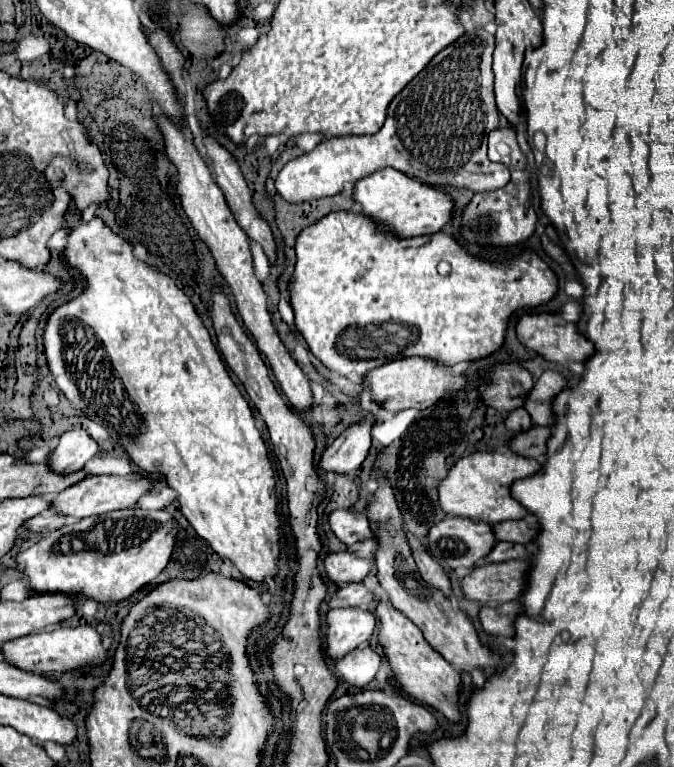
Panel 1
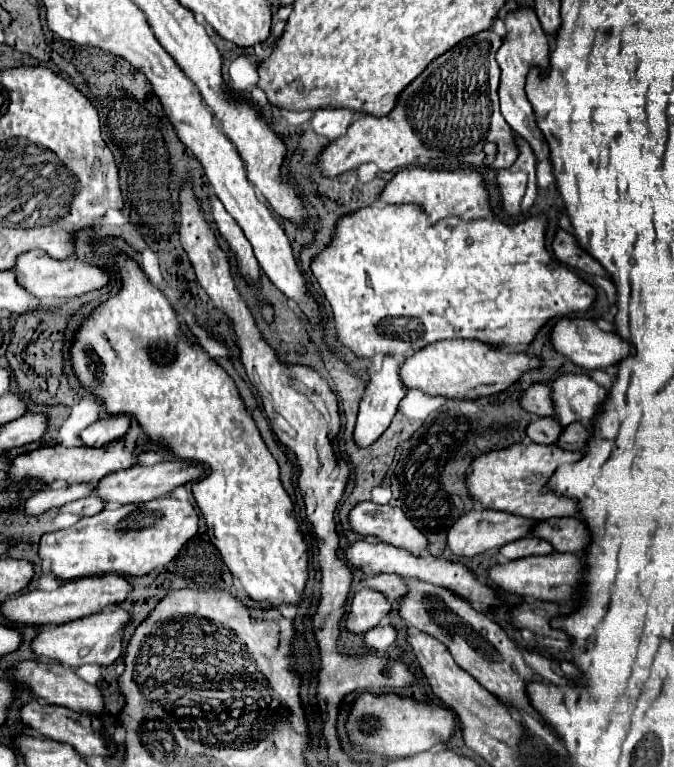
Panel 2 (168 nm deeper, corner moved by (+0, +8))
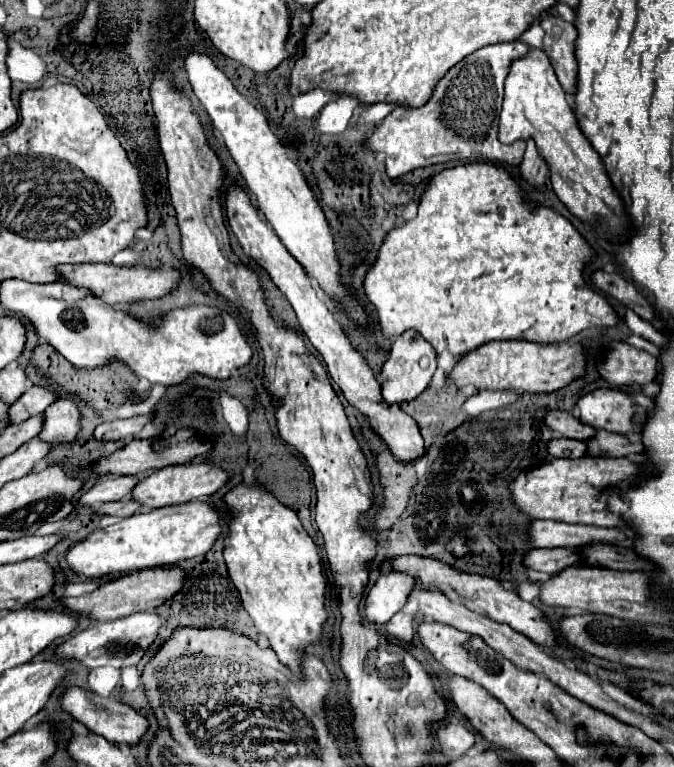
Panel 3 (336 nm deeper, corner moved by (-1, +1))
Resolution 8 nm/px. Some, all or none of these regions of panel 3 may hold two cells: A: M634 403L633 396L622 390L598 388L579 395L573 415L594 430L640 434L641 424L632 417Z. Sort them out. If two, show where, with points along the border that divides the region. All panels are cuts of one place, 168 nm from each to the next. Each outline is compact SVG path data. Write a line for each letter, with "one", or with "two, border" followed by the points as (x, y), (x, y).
A: one

